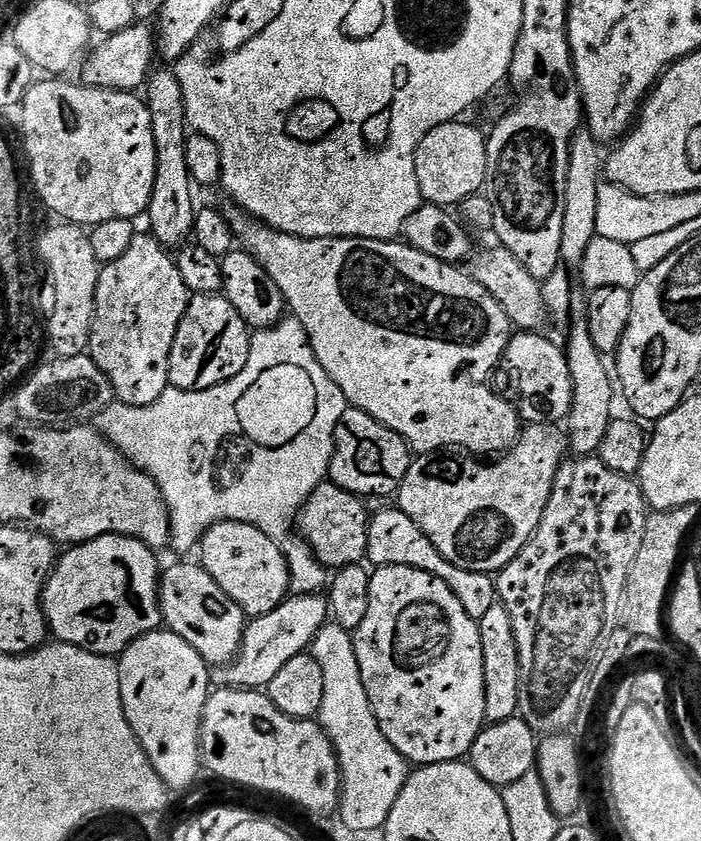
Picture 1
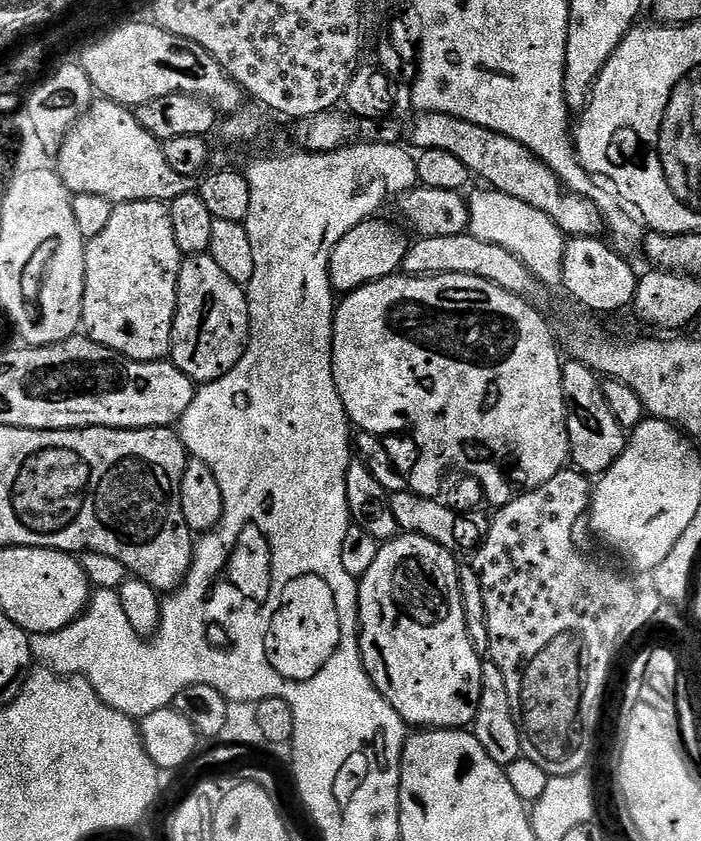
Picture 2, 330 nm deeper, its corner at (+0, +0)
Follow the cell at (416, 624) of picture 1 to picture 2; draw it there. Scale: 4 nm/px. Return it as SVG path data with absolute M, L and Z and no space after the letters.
M398 534L393 540L381 543L378 558L374 558L370 570L358 580L360 653L364 669L386 702L398 710L405 725L416 730L467 729L476 719L482 694L485 661L468 633L460 593L461 565L455 559L449 549L430 538Z

